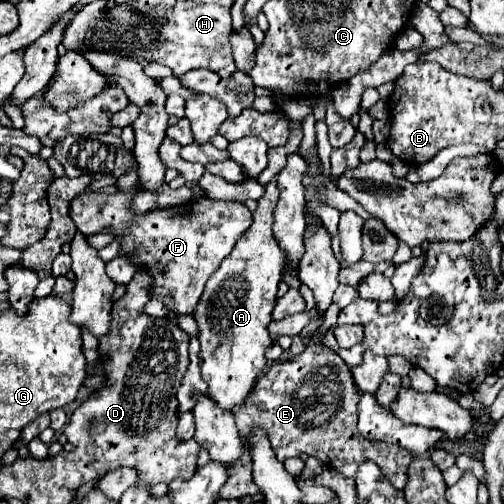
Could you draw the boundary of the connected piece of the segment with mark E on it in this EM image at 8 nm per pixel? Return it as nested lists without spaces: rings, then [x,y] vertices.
[[[308,344],[308,348],[296,358],[274,362],[270,370],[260,376],[260,382],[256,382],[256,392],[248,398],[248,406],[244,406],[244,410],[236,410],[234,418],[244,446],[242,456],[232,462],[232,466],[224,464],[228,480],[220,490],[222,500],[260,494],[260,488],[252,478],[252,446],[248,444],[248,434],[252,434],[254,428],[262,428],[266,432],[280,462],[308,454],[346,478],[354,478],[364,460],[374,460],[396,490],[404,490],[404,484],[408,482],[408,466],[414,460],[408,450],[398,446],[380,446],[380,442],[360,438],[360,432],[356,430],[356,384],[348,366],[344,366],[344,360],[338,354],[332,354],[328,346]]]

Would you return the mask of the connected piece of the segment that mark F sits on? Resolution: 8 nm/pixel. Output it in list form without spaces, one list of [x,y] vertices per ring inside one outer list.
[[[82,192],[72,200],[70,216],[72,216],[76,228],[86,236],[102,232],[102,230],[114,232],[116,240],[122,242],[122,252],[130,252],[134,264],[142,264],[154,274],[156,282],[152,286],[152,296],[158,298],[160,302],[164,302],[172,314],[190,314],[192,306],[196,306],[196,300],[200,298],[200,290],[204,290],[204,282],[210,278],[212,272],[218,270],[220,262],[232,252],[236,242],[250,228],[252,212],[240,202],[192,200],[192,202],[186,202],[182,206],[164,208],[164,210],[156,210],[150,214],[136,216],[136,214],[132,214],[130,204],[132,204],[132,196],[124,194],[124,192],[116,192],[116,194]]]

